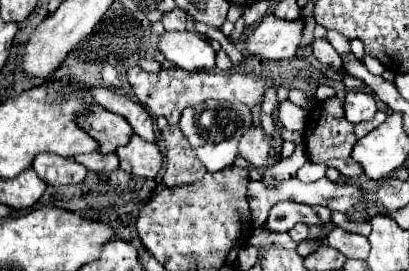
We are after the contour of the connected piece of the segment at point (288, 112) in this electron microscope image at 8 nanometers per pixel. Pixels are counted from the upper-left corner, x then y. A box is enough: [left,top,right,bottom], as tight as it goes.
[277,102,307,132]

